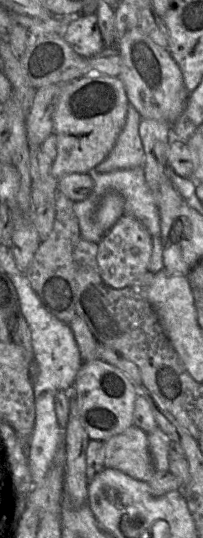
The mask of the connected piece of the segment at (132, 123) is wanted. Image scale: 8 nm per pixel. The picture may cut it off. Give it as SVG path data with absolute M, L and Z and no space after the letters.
M129 105L125 125L106 159L95 168L99 173L143 167L144 147L139 134L142 119L133 105Z

